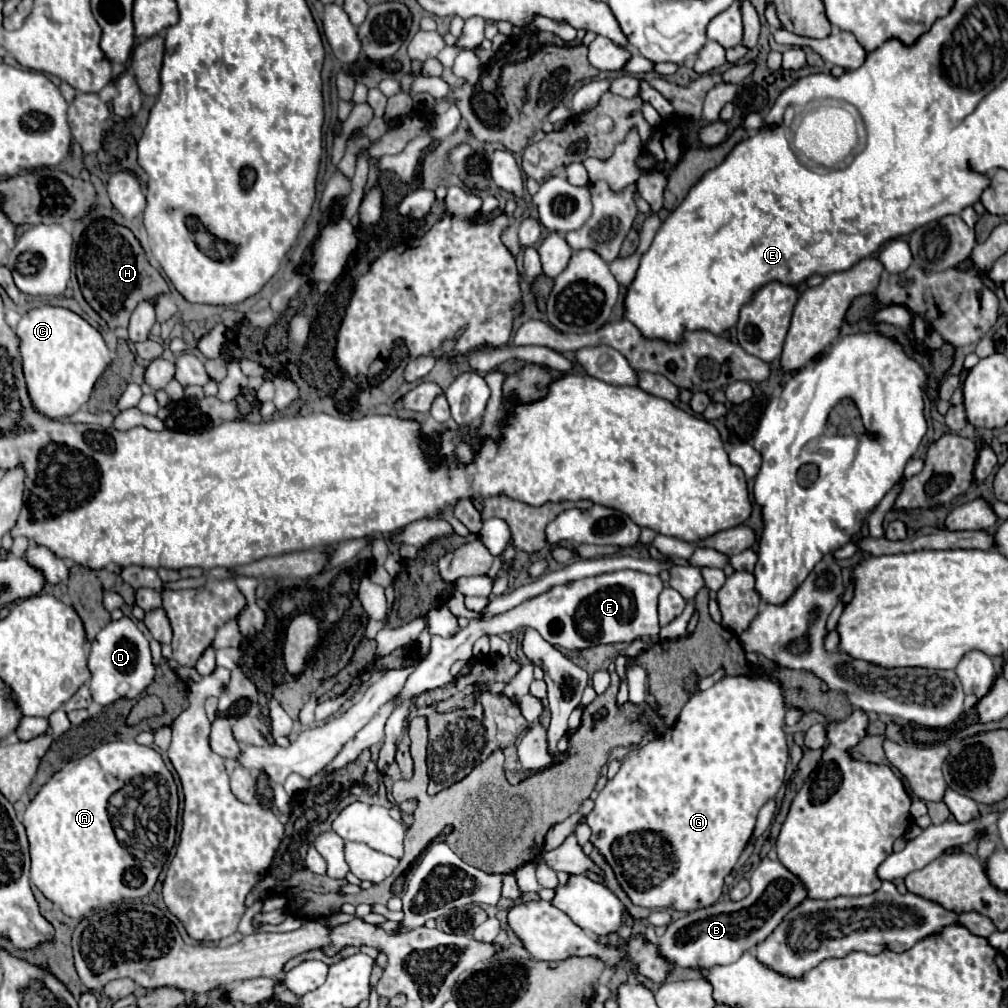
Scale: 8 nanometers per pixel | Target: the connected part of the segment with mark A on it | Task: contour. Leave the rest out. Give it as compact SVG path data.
M111 741L93 749L89 755L77 761L69 761L61 771L57 771L49 779L49 783L41 787L41 791L25 809L23 825L25 825L29 847L31 847L31 881L65 915L73 919L83 919L85 913L89 913L91 909L97 909L121 899L145 897L155 887L161 869L143 867L137 859L131 857L131 853L117 841L113 823L107 811L109 797L115 791L123 789L135 777L151 777L151 775L159 775L165 781L167 779L173 781L173 775L169 773L161 755L153 747L145 747L135 741Z

